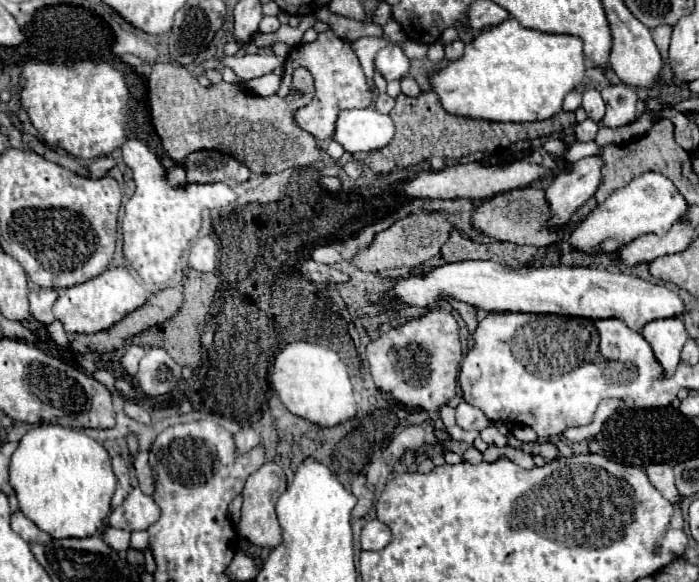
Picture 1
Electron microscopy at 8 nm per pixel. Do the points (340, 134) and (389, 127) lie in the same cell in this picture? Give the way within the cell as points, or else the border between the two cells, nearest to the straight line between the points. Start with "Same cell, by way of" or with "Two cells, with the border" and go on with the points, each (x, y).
Same cell, by way of (344, 136)

